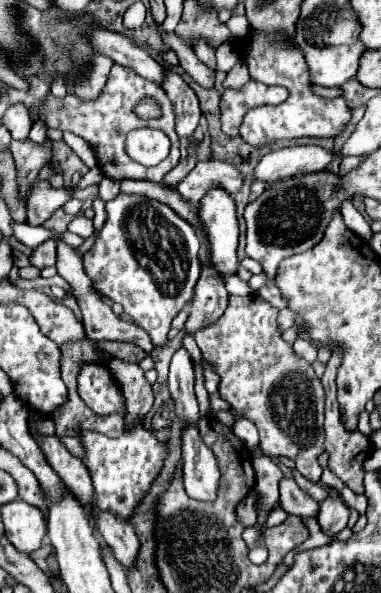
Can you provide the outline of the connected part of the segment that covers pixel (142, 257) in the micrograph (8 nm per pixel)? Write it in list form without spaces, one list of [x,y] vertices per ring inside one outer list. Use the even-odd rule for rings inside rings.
[[[121,192],[115,200],[107,202],[105,226],[93,248],[83,254],[85,274],[93,280],[93,288],[97,288],[97,292],[123,307],[135,324],[151,336],[151,342],[155,346],[167,346],[171,322],[193,298],[193,288],[197,284],[197,278],[201,276],[201,262],[197,260],[199,242],[201,240],[197,238],[195,228],[187,220],[181,220],[167,204]]]

